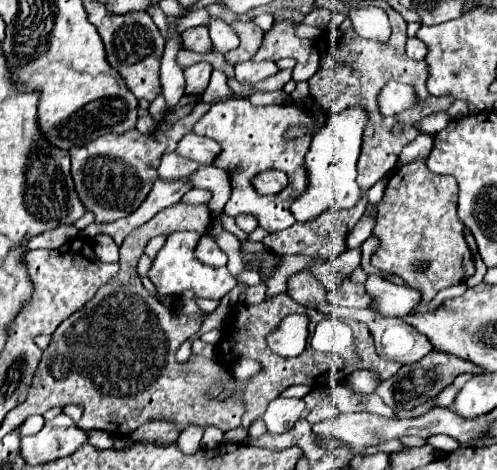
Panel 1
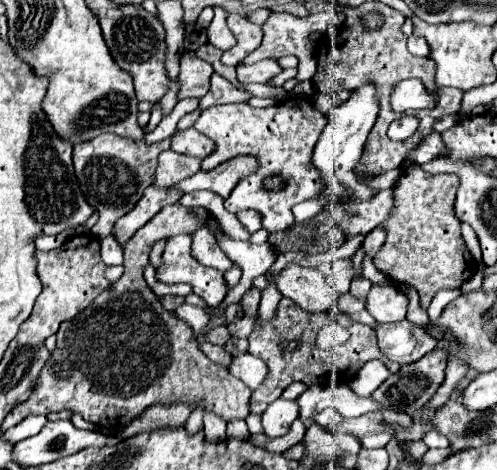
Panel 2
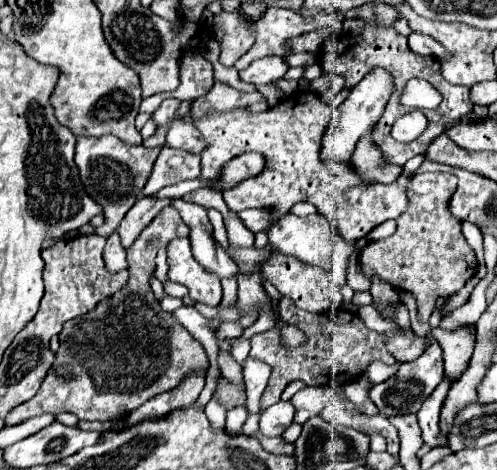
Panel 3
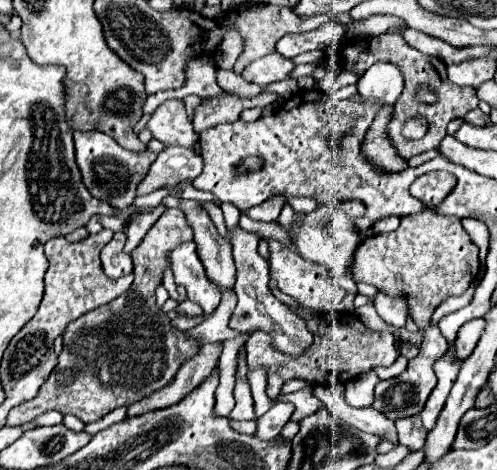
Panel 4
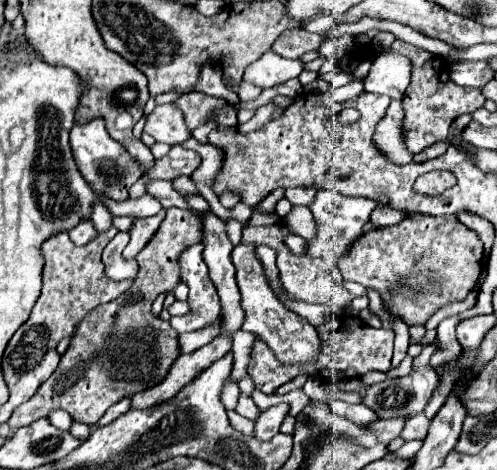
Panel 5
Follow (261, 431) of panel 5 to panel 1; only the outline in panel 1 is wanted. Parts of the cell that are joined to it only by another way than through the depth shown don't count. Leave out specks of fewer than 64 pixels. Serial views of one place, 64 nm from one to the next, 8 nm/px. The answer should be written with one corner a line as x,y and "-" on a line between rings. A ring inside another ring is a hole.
278,396
276,400
272,400
262,416
266,428
270,434
284,434
288,432
294,422
304,416
304,402
298,398
282,398

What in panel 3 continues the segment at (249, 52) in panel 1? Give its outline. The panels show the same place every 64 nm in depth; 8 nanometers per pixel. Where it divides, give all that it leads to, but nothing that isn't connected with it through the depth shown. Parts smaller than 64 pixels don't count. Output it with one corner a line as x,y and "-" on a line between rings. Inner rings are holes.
220,12
214,14
214,26
224,30
224,38
220,42
220,62
224,66
234,66
234,62
248,52
254,44
252,32
248,32
248,22
242,14

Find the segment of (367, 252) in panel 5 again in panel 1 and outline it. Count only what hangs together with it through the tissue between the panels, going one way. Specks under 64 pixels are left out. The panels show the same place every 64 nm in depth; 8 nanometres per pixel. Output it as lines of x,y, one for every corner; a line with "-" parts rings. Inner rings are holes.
414,160
406,166
400,166
386,186
384,200
380,204
380,216
376,218
374,234
382,240
380,248
372,254
376,260
376,268
382,272
390,272
400,276
410,288
422,294
420,308
424,308
442,288
456,286
466,282
474,274
474,260
462,236
462,224
456,216
456,200
458,200
458,182
452,176
436,176
426,168
424,160

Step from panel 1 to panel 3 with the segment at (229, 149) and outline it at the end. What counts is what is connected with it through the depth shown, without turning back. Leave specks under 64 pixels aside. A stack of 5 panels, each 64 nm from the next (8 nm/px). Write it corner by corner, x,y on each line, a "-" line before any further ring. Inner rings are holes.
316,92
290,94
274,108
268,108
266,112
260,112
260,114
248,114
246,110
234,110
228,114
206,116
196,124
196,128
200,130
200,134
206,140
206,148
200,154
202,156
200,180
206,184
206,188
210,188
212,182
216,182
216,178
220,178
226,162
230,162
232,158
236,158
244,152
260,152
266,158
264,170
254,178
242,180
236,186
222,190
222,198
232,212
240,212
246,208
274,208
276,210
274,222
276,222
280,216
284,216
284,212
288,212
292,208
292,204
306,200
306,202
312,202
318,210
322,210
326,216
336,216
336,220
340,220
340,230
350,240
364,238
374,226
378,226
390,218
396,218
408,210
406,186
416,172
402,172
398,176
398,180
394,180
392,184
368,184
362,180
362,176
356,172
356,168
352,164
340,164
340,166
326,164
320,156
322,138
334,116
336,116
336,110
332,106
328,106
322,100
322,96

